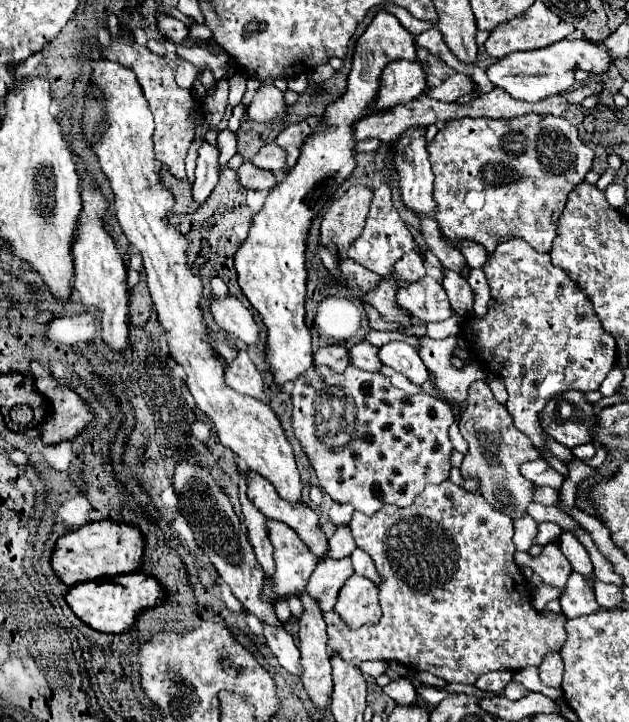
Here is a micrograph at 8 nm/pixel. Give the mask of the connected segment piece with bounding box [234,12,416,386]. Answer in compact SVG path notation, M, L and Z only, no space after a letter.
M378 12L372 24L356 42L346 94L326 108L322 126L302 146L296 166L278 186L268 192L262 210L252 220L248 238L242 242L234 256L238 286L242 288L242 294L248 298L248 302L258 310L268 332L264 360L274 376L276 386L294 382L312 366L310 330L304 324L304 250L308 228L312 218L332 200L338 186L354 170L356 142L352 124L370 110L378 92L380 72L392 60L416 60L414 36L404 30L392 14Z

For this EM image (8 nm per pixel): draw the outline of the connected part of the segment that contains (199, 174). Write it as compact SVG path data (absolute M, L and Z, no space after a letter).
M204 142L198 150L198 166L196 166L196 182L192 186L192 198L200 206L206 202L210 192L218 182L218 146Z

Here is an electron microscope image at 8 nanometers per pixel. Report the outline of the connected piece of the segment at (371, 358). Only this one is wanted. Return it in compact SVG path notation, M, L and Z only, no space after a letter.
M360 342L350 348L350 364L354 364L360 370L378 372L382 362L378 360L378 348L370 346L368 342Z

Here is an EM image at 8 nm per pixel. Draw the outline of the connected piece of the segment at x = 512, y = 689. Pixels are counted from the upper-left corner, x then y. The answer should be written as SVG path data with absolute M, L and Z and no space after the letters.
M510 682L506 688L504 688L504 696L510 698L510 700L518 700L526 694L528 690L522 686L522 684L516 684L516 682Z

